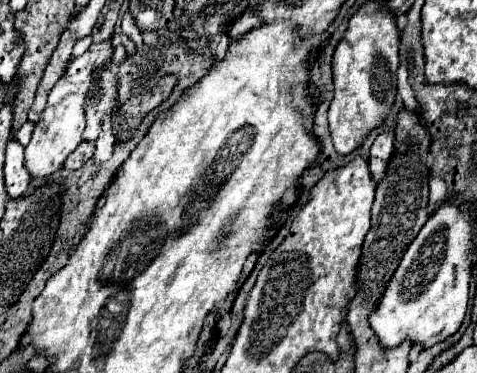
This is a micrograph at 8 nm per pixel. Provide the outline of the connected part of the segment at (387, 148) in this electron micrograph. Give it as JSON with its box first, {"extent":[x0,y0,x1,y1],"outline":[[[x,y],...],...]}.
{"extent":[370,134,395,164],"outline":[[[379,134],[370,149],[371,157],[378,157],[388,164],[395,151],[393,140],[392,134]]]}

